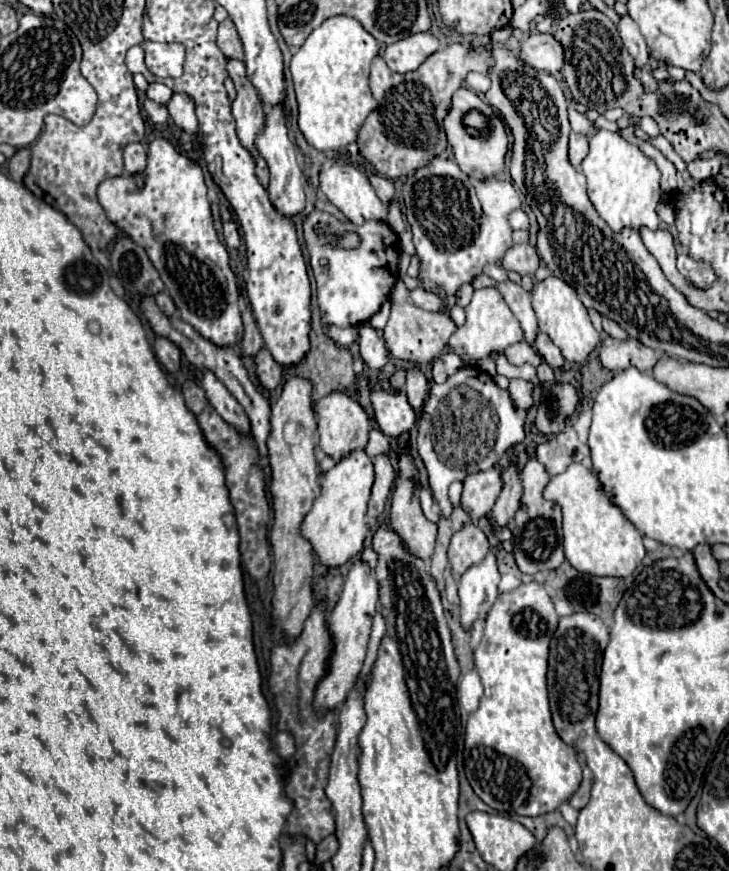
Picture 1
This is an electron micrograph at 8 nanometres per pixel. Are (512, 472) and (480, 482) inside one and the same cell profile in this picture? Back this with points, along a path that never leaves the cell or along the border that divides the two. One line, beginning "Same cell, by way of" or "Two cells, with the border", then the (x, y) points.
Two cells, with the border (488, 517), (502, 491), (503, 482), (500, 470)

